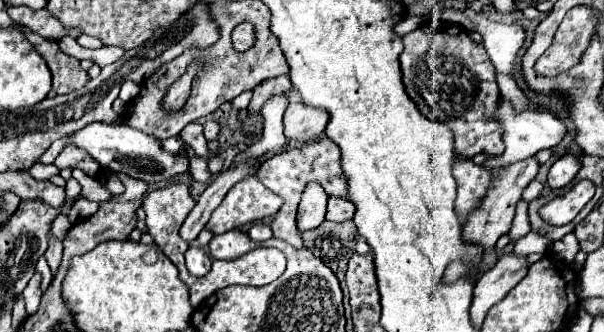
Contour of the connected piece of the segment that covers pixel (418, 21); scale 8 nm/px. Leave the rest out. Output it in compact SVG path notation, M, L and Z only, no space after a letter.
M405 16L405 18L395 26L395 32L397 32L399 36L405 36L405 34L417 30L421 24L423 24L423 18L421 18L421 16Z

